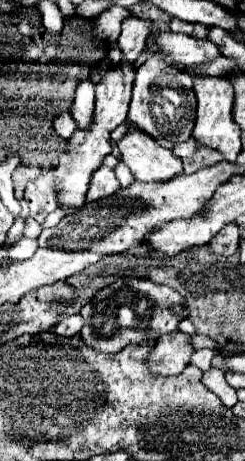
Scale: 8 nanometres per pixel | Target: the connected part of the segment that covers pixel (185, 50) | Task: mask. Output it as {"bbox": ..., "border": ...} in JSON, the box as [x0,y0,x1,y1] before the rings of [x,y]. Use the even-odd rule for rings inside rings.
{"bbox":[157,31,223,65],"border":[[[169,31],[157,33],[159,51],[173,55],[173,65],[201,65],[219,59],[223,53],[209,39],[195,39],[189,35],[177,35]]]}

